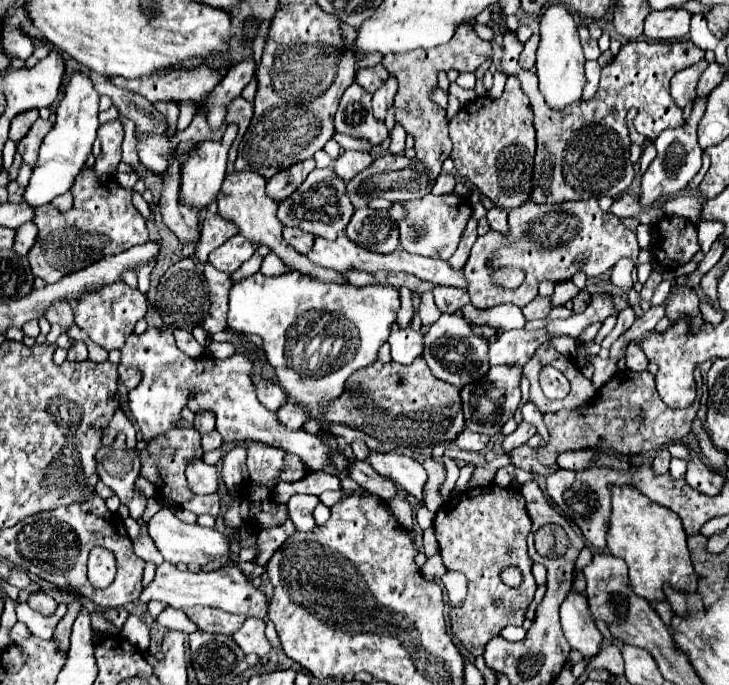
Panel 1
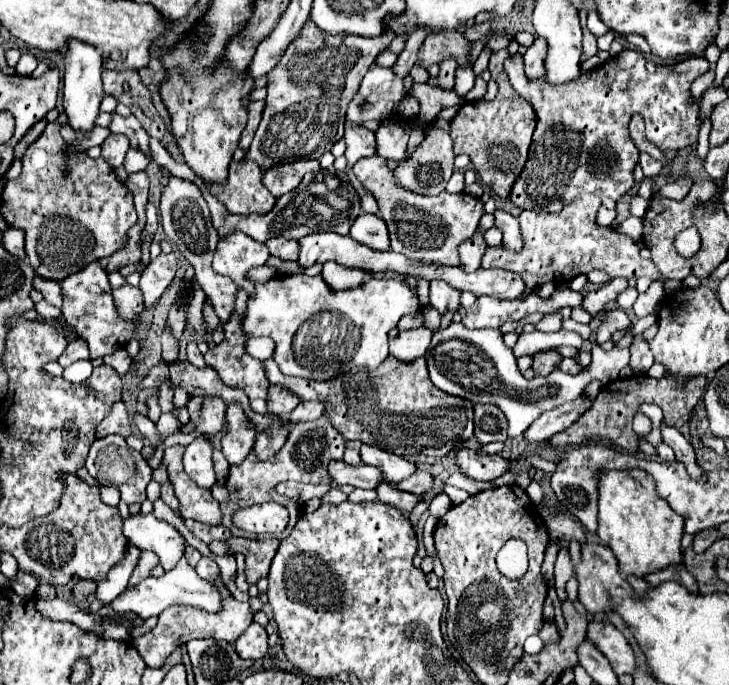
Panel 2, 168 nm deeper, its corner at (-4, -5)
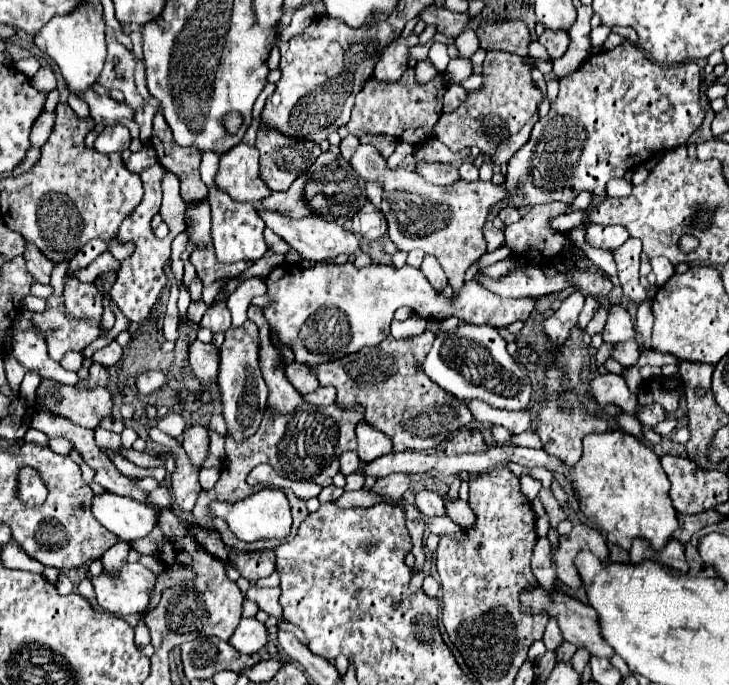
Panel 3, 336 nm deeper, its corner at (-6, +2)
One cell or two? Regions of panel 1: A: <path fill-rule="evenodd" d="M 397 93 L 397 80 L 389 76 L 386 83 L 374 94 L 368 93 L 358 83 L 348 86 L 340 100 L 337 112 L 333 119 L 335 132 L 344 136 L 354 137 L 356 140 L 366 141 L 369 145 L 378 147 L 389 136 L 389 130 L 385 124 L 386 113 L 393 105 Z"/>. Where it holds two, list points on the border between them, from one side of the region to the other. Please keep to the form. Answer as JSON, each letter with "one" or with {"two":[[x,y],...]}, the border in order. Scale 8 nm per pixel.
{"A":{"two":[[373,94],[370,99],[372,114],[384,123]]}}

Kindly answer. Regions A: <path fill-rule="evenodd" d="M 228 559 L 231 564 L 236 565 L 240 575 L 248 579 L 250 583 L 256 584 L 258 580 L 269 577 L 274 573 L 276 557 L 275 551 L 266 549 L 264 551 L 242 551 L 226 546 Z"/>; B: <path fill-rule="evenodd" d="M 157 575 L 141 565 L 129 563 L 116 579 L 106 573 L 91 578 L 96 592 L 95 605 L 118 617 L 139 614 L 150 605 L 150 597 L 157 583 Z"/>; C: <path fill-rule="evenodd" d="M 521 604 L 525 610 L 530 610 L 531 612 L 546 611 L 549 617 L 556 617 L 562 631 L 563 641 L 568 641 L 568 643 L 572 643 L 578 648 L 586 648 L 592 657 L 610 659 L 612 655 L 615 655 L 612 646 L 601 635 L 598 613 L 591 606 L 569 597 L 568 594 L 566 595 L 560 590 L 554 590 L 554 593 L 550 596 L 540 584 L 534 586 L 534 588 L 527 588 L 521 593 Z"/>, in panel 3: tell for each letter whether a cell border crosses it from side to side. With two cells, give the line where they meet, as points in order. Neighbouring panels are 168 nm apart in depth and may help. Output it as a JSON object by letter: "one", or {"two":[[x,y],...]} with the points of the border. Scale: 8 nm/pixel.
{"A":"one","B":"one","C":"one"}

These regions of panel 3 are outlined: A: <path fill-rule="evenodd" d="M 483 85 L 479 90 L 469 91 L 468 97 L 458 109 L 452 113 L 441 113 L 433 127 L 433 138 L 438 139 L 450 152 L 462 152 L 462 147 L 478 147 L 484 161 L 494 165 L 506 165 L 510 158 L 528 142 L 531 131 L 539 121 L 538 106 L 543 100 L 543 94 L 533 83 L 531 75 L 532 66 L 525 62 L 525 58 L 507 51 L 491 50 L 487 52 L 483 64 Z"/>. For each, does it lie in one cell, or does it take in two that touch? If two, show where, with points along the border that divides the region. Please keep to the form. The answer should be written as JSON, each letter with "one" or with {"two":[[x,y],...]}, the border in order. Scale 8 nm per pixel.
{"A":"one"}

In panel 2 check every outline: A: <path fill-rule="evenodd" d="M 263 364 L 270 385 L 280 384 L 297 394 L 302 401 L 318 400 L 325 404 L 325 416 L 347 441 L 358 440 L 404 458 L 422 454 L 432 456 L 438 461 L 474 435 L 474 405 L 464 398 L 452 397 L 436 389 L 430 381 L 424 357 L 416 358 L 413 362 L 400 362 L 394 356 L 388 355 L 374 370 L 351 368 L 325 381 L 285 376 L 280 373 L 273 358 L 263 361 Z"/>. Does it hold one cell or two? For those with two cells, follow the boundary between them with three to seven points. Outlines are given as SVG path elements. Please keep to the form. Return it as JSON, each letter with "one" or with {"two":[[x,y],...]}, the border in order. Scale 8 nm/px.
{"A":"one"}

